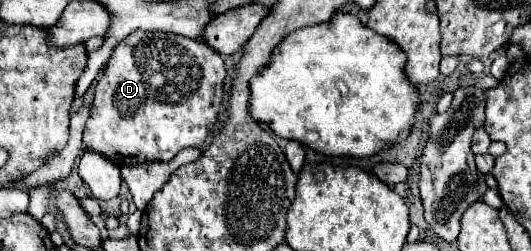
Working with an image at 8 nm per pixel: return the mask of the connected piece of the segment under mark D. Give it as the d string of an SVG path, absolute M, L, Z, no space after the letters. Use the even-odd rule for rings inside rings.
M136 30L120 40L94 92L94 112L84 130L84 146L106 156L116 166L136 166L138 162L170 162L184 148L200 148L218 120L224 62L204 40L178 34Z

